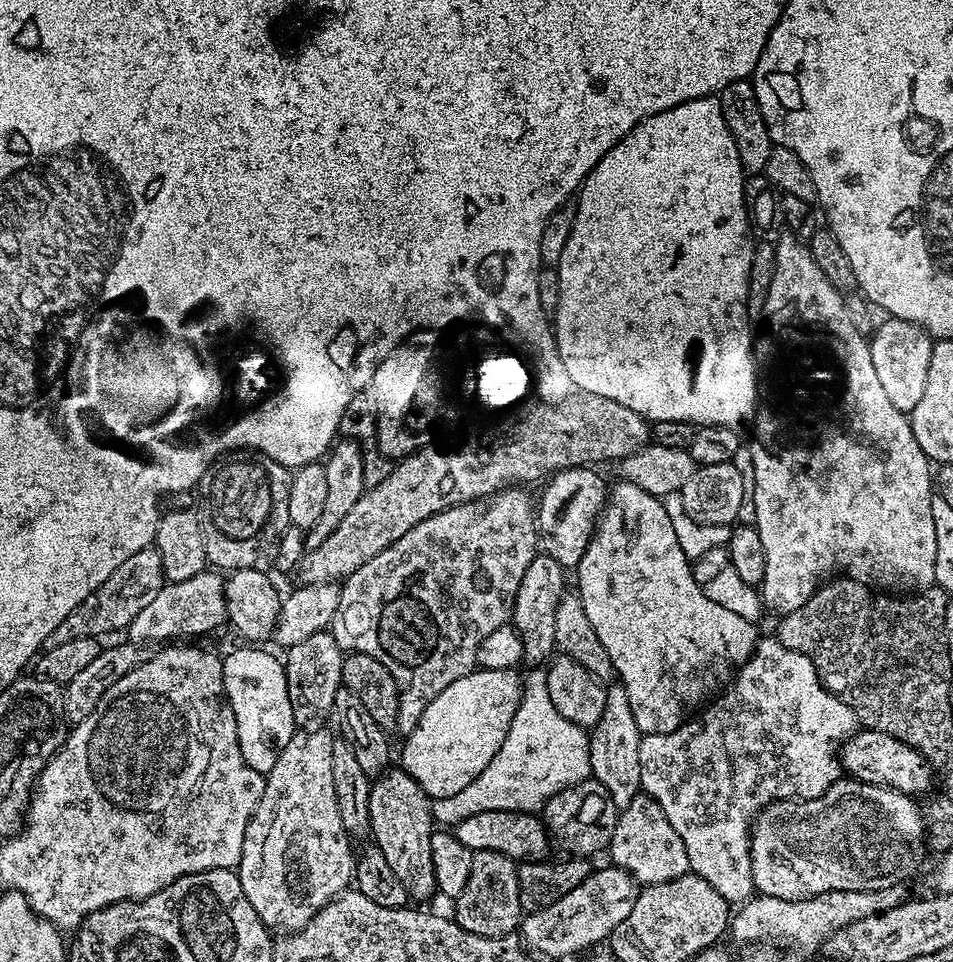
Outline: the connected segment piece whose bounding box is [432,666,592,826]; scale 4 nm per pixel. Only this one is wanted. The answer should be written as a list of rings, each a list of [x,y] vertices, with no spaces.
[[[540,666],[531,671],[529,676],[523,677],[524,693],[506,734],[506,742],[502,742],[490,766],[486,766],[486,770],[466,786],[466,790],[458,790],[458,794],[445,800],[432,800],[433,821],[440,823],[441,820],[444,823],[441,825],[454,826],[472,814],[482,814],[482,810],[536,814],[546,801],[554,798],[554,794],[591,777],[589,733],[554,710],[550,704],[547,671]]]

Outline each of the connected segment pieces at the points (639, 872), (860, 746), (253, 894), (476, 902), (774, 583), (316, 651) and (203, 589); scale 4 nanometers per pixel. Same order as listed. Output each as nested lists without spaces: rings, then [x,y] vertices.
[[[643,794],[635,796],[630,802],[630,806],[624,808],[617,815],[616,829],[612,835],[610,845],[611,852],[611,863],[615,867],[622,868],[624,871],[630,873],[632,879],[640,886],[670,882],[671,880],[677,880],[680,876],[689,875],[690,872],[686,846],[682,842],[682,838],[678,838],[678,830],[674,830],[674,826],[670,826],[666,814],[662,810],[662,806],[658,806],[658,802],[654,798]]]
[[[857,731],[852,739],[844,741],[838,752],[838,759],[841,769],[851,779],[858,780],[862,784],[876,784],[880,788],[893,788],[895,792],[913,798],[919,797],[919,792],[927,793],[934,784],[934,773],[928,759],[906,742],[885,732]]]
[[[297,730],[290,738],[290,742],[286,742],[286,750],[282,750],[282,754],[278,754],[278,762],[274,762],[274,770],[266,773],[262,798],[246,826],[246,838],[242,842],[242,858],[238,865],[242,892],[246,894],[250,906],[254,906],[254,910],[265,928],[273,933],[280,932],[276,934],[291,934],[305,928],[330,901],[337,899],[340,893],[345,891],[354,880],[354,851],[352,852],[351,846],[347,844],[349,841],[346,839],[342,818],[338,810],[338,802],[334,794],[334,750],[332,749],[334,740],[333,737],[328,737],[324,732],[312,731],[316,730]]]
[[[473,852],[466,890],[462,890],[462,894],[454,900],[454,919],[458,926],[462,926],[462,930],[493,938],[508,938],[511,932],[517,931],[522,920],[517,867],[517,861],[497,852]]]
[[[785,234],[781,240],[775,241],[776,245],[776,261],[774,262],[774,282],[770,282],[770,294],[766,294],[766,306],[764,307],[764,315],[762,323],[764,329],[759,329],[758,339],[754,344],[754,355],[758,361],[759,371],[762,373],[762,403],[759,405],[758,411],[754,417],[756,423],[756,441],[752,444],[752,476],[756,479],[756,489],[754,487],[750,492],[750,506],[756,511],[756,520],[754,526],[758,530],[758,534],[762,538],[762,546],[766,550],[766,574],[764,575],[764,583],[762,585],[762,596],[766,601],[766,608],[775,614],[785,616],[794,610],[798,610],[798,606],[806,606],[806,602],[815,594],[816,589],[821,584],[825,583],[826,578],[847,578],[865,584],[867,588],[879,590],[884,594],[893,594],[892,592],[912,592],[911,594],[919,594],[924,591],[926,586],[936,584],[936,575],[934,574],[934,514],[932,513],[932,498],[934,495],[934,468],[928,459],[928,455],[922,450],[922,446],[918,446],[918,442],[914,438],[914,430],[912,429],[911,419],[902,411],[898,410],[892,403],[890,397],[884,393],[883,387],[880,385],[878,373],[874,371],[874,358],[872,357],[872,346],[869,337],[858,334],[858,329],[854,326],[854,322],[850,322],[850,314],[845,297],[838,291],[830,281],[826,278],[826,274],[822,274],[822,270],[818,266],[818,262],[814,262],[814,258],[810,254],[807,243],[800,240],[797,236]]]
[[[328,630],[310,634],[306,642],[298,642],[298,646],[287,649],[282,663],[290,690],[290,706],[294,710],[297,725],[315,725],[312,724],[315,720],[320,720],[328,711],[333,711],[336,691],[342,686],[344,657],[345,653],[341,651],[338,642]]]
[[[205,570],[185,581],[165,583],[162,590],[158,590],[158,595],[138,613],[138,618],[130,622],[126,630],[126,636],[131,643],[137,646],[164,646],[169,642],[180,642],[183,636],[204,636],[207,632],[212,632],[215,628],[225,627],[228,610],[226,608],[226,598],[224,597],[225,577],[216,570]]]

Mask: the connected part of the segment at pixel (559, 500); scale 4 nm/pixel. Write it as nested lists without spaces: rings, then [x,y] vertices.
[[[592,466],[563,468],[543,485],[544,493],[538,496],[538,511],[535,513],[538,525],[538,544],[543,555],[554,558],[565,570],[575,569],[586,546],[596,530],[596,521],[608,499],[609,485]]]

